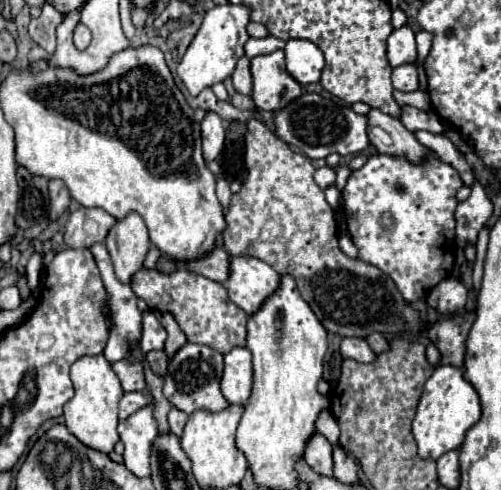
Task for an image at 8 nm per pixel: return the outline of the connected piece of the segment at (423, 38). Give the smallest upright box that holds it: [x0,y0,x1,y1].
[417,30,433,64]

